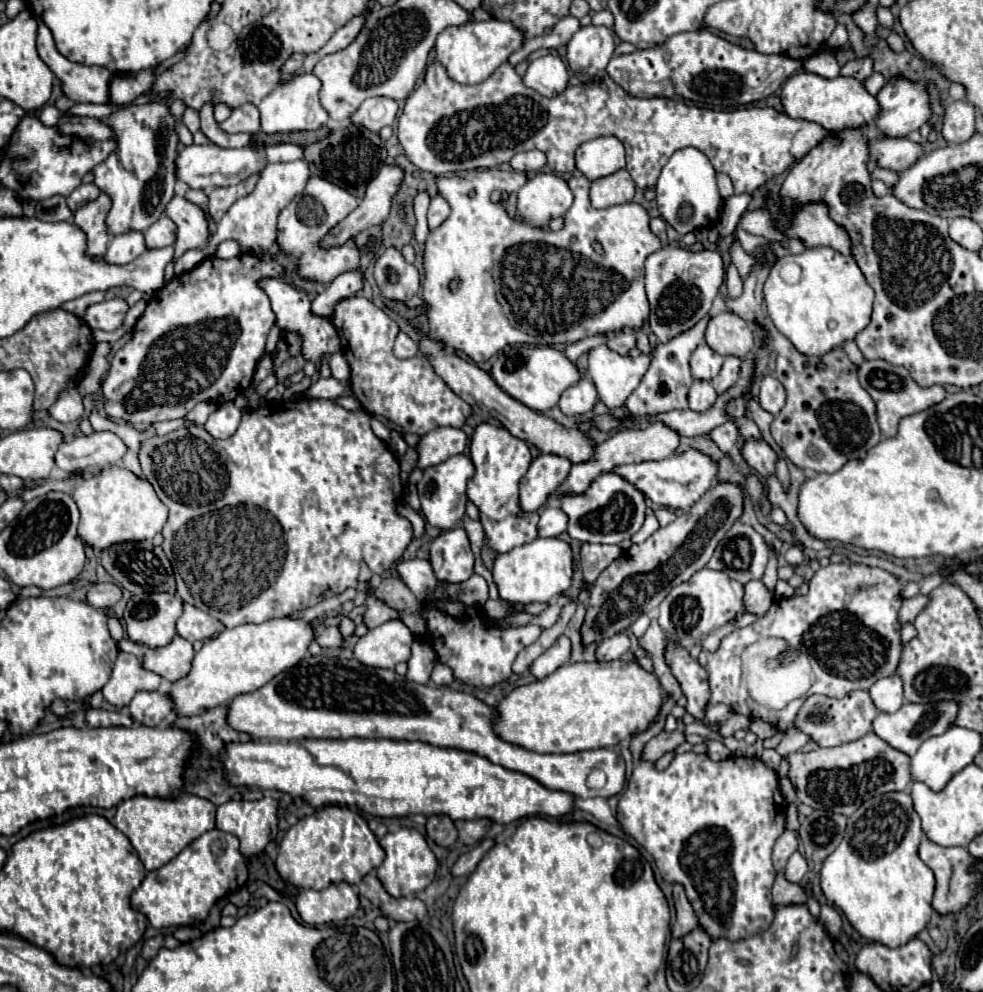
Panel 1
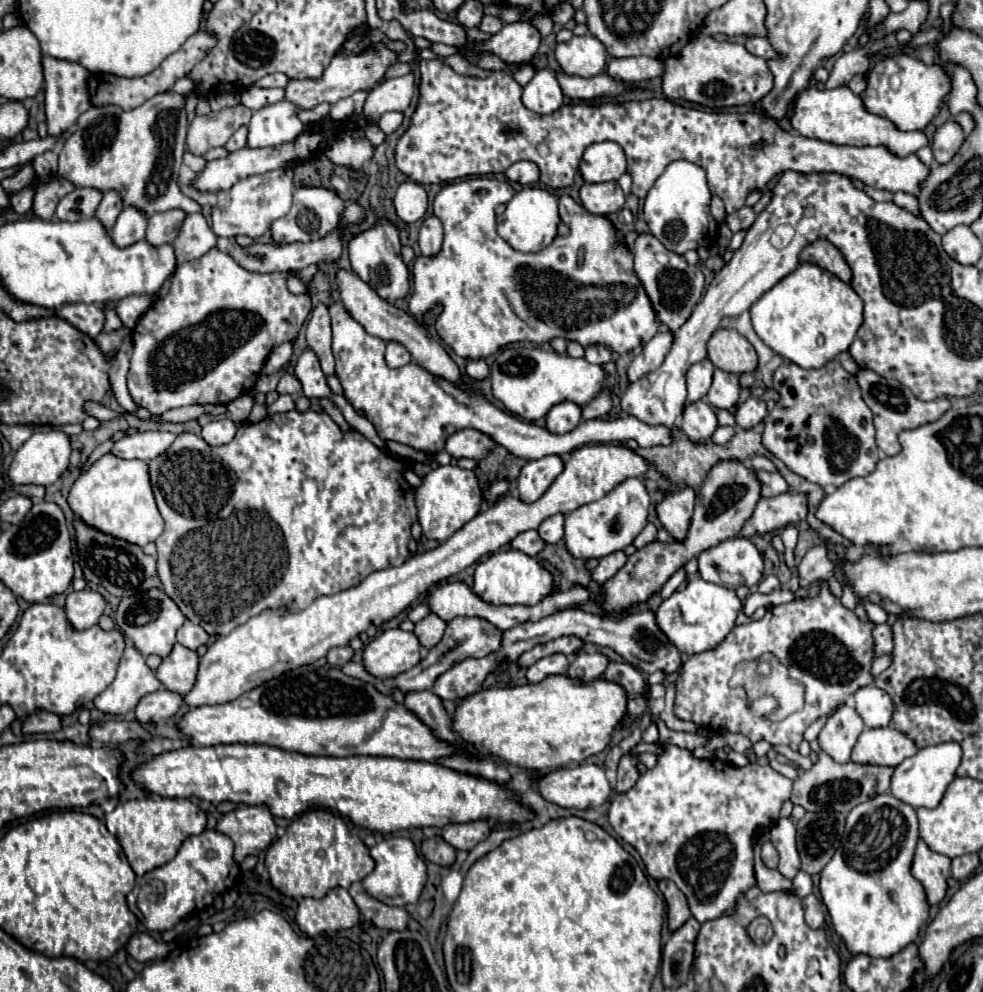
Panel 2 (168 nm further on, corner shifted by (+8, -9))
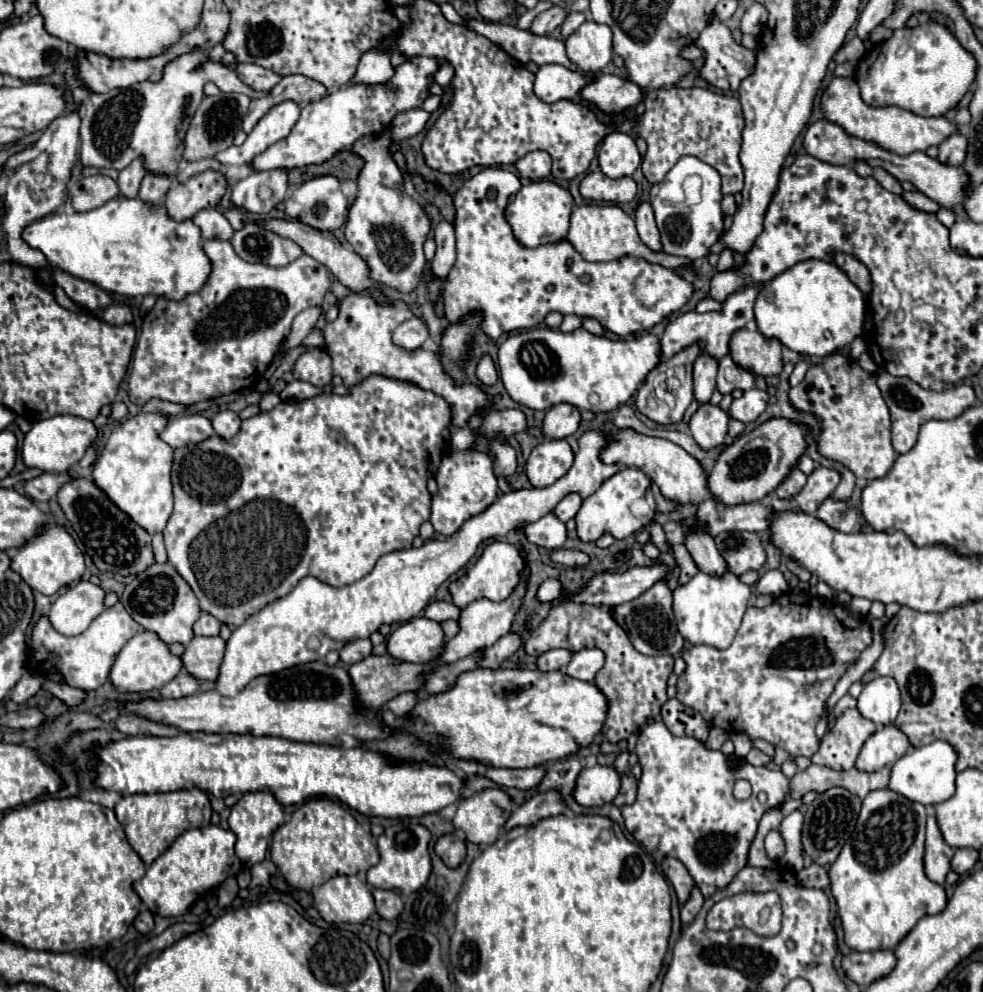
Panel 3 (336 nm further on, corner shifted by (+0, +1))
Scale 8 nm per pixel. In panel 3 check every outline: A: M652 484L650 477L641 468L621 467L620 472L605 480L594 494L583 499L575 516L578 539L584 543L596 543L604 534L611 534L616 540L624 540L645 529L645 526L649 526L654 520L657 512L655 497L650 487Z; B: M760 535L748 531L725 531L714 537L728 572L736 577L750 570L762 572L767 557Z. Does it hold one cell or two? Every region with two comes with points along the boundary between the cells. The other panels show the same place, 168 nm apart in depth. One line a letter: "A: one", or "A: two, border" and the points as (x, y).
A: one
B: one

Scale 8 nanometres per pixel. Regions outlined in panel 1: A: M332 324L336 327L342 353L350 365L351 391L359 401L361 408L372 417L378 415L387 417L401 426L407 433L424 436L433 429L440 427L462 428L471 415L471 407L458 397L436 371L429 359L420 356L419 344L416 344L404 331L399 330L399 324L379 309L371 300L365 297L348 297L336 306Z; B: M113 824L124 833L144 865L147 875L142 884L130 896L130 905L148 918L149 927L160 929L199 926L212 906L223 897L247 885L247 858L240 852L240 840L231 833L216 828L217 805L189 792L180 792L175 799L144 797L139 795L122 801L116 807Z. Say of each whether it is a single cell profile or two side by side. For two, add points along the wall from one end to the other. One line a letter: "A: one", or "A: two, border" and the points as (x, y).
A: two, border (399, 330), (393, 342), (392, 352), (398, 358), (420, 356)
B: two, border (215, 828), (206, 830), (197, 836), (166, 864), (147, 872)

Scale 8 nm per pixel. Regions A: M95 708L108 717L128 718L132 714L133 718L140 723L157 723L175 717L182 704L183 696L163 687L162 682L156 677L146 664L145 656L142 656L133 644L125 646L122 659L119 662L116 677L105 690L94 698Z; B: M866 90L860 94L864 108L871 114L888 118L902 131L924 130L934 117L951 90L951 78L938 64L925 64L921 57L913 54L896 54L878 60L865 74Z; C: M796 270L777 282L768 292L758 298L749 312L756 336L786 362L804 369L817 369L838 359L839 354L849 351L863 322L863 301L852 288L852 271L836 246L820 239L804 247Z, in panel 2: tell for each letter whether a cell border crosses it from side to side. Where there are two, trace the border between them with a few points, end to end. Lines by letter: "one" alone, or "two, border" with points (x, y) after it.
A: two, border (163, 687), (147, 693), (135, 705), (132, 713)
B: one
C: two, border (801, 263), (807, 261), (818, 265), (831, 271), (843, 281), (851, 283)

